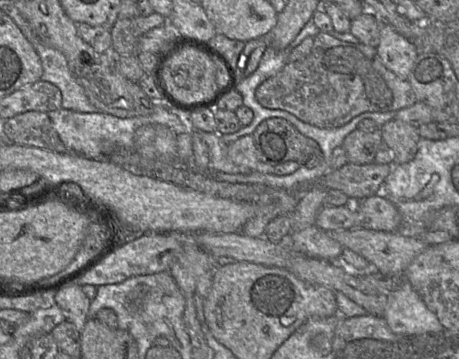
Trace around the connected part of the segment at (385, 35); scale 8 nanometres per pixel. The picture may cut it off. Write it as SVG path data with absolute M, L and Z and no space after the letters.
M380 22L380 38L376 51L382 64L401 80L407 80L419 54L410 40L398 34L385 22Z

